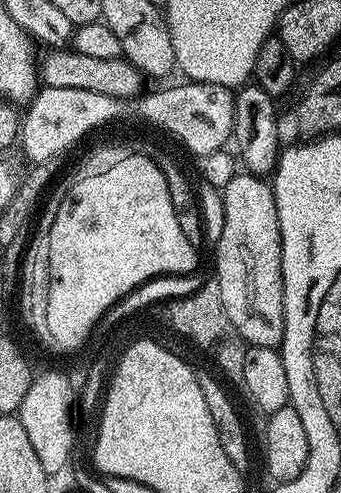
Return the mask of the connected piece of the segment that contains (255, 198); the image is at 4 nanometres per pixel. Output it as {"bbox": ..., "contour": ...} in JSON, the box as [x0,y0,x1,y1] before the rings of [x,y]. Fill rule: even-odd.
{"bbox":[214,172,286,346],"contour":[[[237,172],[222,192],[224,198],[224,223],[220,226],[220,239],[216,242],[216,274],[214,281],[220,285],[222,304],[230,324],[238,328],[248,346],[275,346],[286,337],[286,303],[282,288],[282,244],[276,211],[276,198],[272,187],[263,177]]]}

